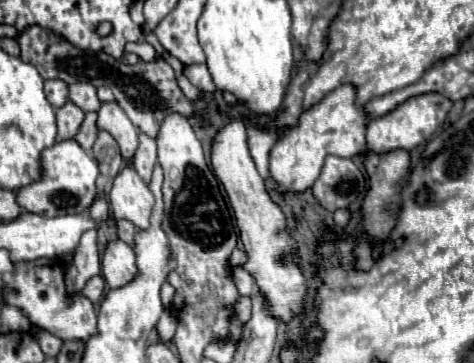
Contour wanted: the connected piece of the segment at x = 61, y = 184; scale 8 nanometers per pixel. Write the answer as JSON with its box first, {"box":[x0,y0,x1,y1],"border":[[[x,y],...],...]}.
{"box":[16,139,100,217],"border":[[[74,139],[60,141],[52,145],[50,149],[44,151],[42,155],[42,179],[34,181],[28,187],[22,187],[16,191],[20,207],[32,213],[56,217],[56,215],[66,215],[66,213],[84,213],[90,209],[94,203],[98,189],[96,189],[96,179],[100,177],[100,169],[96,159],[86,153]]]}

